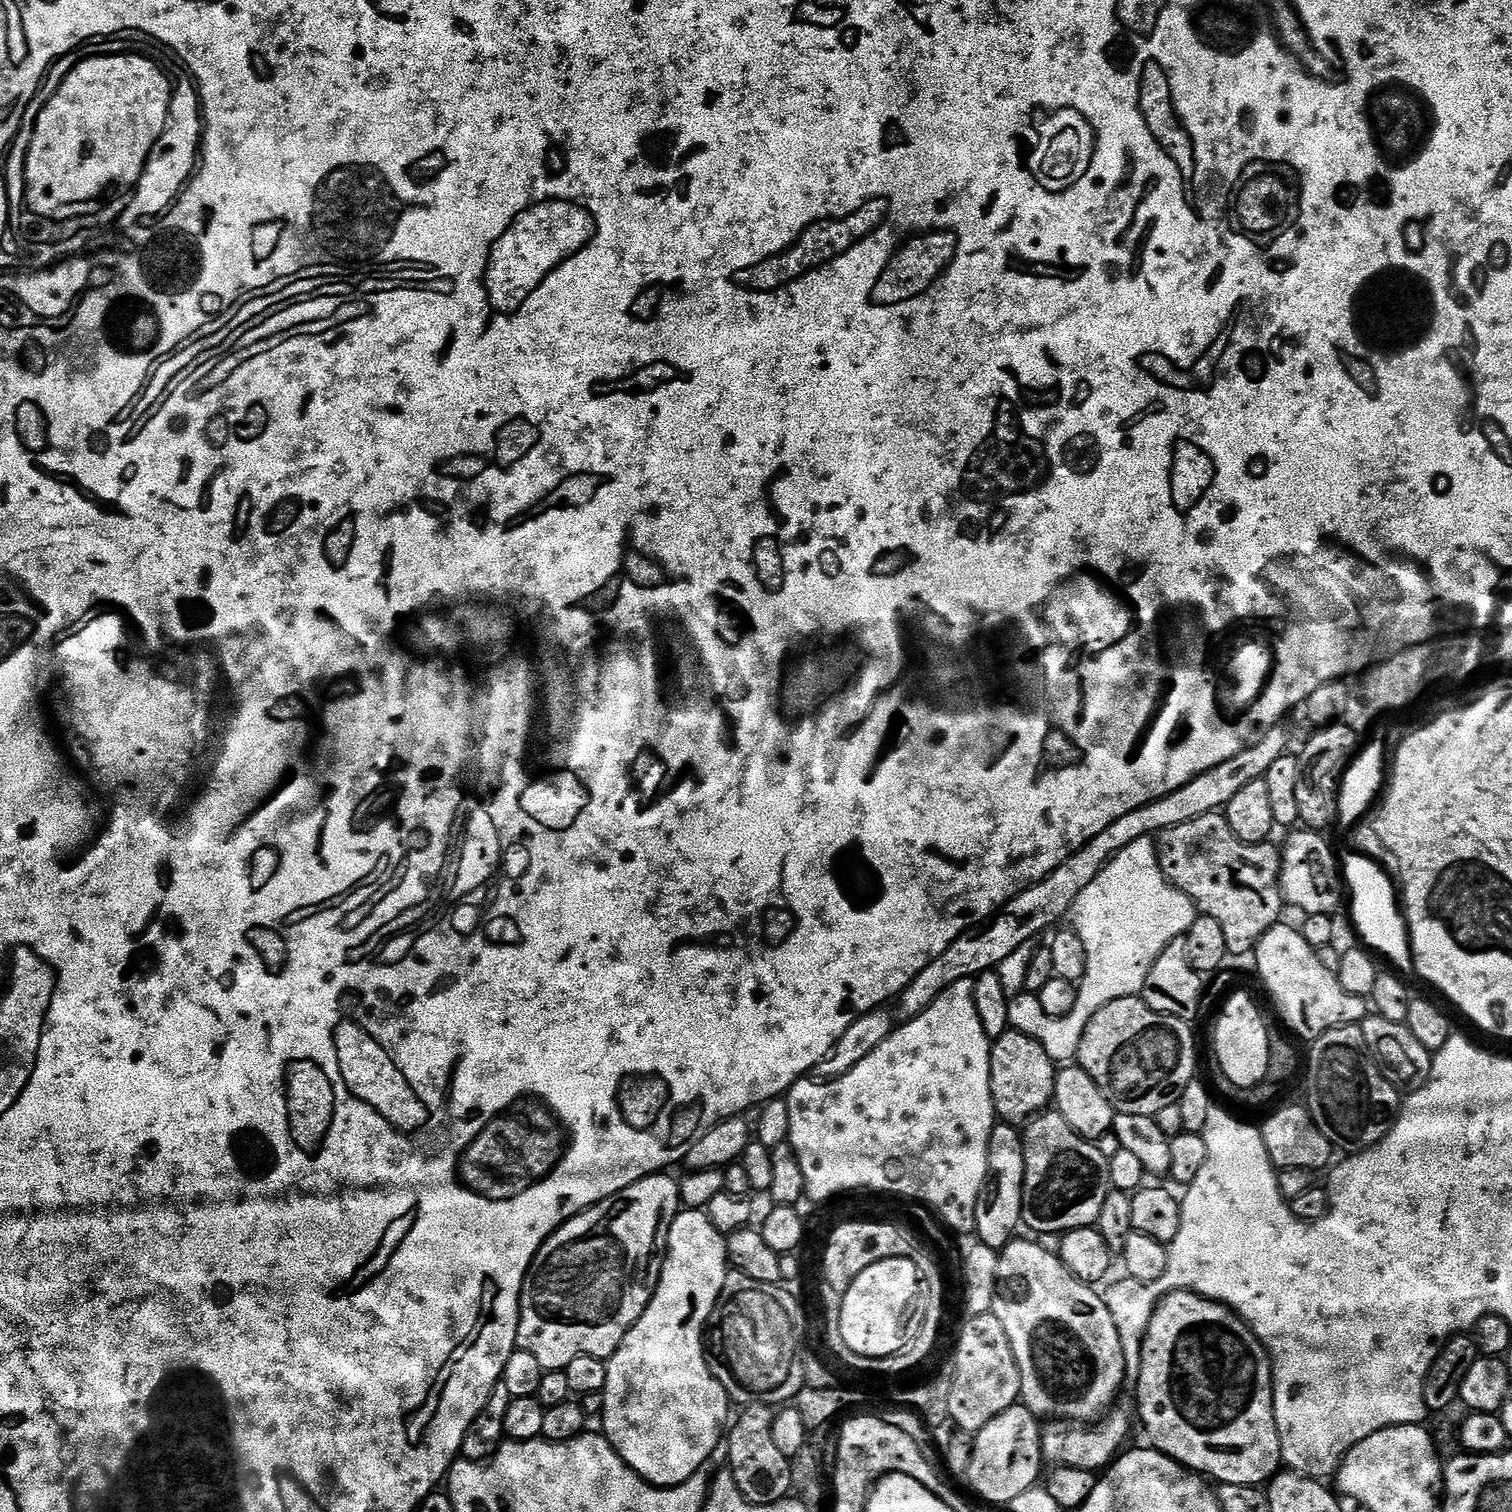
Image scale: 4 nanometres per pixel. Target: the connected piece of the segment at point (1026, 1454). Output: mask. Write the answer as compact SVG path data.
M1022 1402L1010 1406L998 1418L994 1418L989 1424L975 1433L972 1442L972 1457L968 1463L967 1483L972 1483L972 1488L984 1500L992 1504L1003 1504L1008 1506L1014 1498L1023 1494L1026 1490L1037 1487L1040 1476L1040 1464L1045 1463L1044 1451L1040 1445L1042 1435L1041 1421Z

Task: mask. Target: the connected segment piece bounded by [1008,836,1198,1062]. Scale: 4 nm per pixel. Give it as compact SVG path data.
M1153 837L1130 842L1072 903L1070 927L1082 938L1086 950L1086 970L1078 982L1074 1010L1062 1018L1054 1018L1042 1010L1039 999L1020 994L1017 1000L1015 997L1008 1001L1009 1029L1034 1038L1053 1062L1075 1061L1090 1018L1118 998L1140 996L1150 966L1154 966L1166 946L1187 934L1197 915L1192 899L1165 880Z

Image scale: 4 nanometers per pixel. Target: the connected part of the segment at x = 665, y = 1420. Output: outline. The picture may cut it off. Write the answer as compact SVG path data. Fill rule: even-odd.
M680 1211L670 1226L668 1251L664 1253L656 1292L642 1318L634 1322L618 1350L606 1362L603 1435L612 1443L614 1451L655 1488L673 1488L686 1482L686 1478L714 1454L714 1446L718 1446L725 1435L730 1401L722 1382L718 1382L708 1368L704 1334L729 1271L725 1233L719 1232L714 1222L710 1222L707 1211Z

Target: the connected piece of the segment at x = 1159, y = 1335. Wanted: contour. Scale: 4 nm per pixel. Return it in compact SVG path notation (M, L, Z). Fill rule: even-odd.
M1170 1292L1150 1318L1150 1326L1142 1342L1140 1355L1140 1377L1134 1381L1136 1388L1136 1404L1140 1407L1138 1420L1144 1423L1144 1432L1149 1436L1151 1447L1157 1448L1162 1454L1174 1458L1185 1468L1192 1469L1201 1477L1213 1476L1216 1484L1233 1484L1234 1486L1264 1486L1281 1471L1280 1439L1278 1426L1274 1418L1274 1394L1272 1393L1272 1361L1268 1351L1260 1345L1260 1340L1253 1334L1245 1320L1240 1319L1227 1304L1219 1304L1217 1300L1208 1300L1197 1292Z

